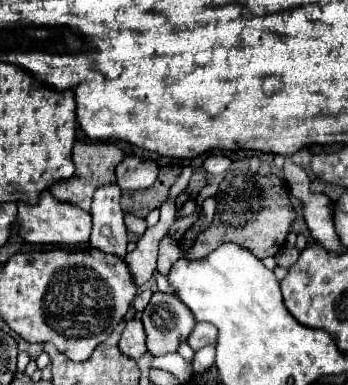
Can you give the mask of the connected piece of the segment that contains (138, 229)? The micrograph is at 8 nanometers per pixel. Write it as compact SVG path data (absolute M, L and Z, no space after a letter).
M126 213L124 221L125 225L127 225L127 229L129 229L135 237L143 237L143 233L145 233L145 229L147 229L147 225L145 225L145 220L143 218L131 216Z

